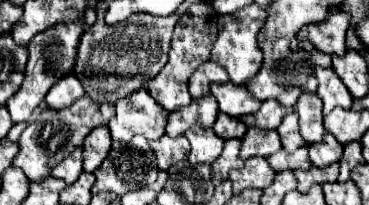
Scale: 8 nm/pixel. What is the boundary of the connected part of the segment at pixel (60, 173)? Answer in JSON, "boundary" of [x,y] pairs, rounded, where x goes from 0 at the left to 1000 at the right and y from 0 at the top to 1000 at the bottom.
{"boundary":[[[206,722],[206,741],[195,741],[195,761],[184,761],[173,790],[141,820],[136,849],[146,868],[168,868],[179,898],[195,898],[211,878],[217,839],[222,839],[222,722]]]}

